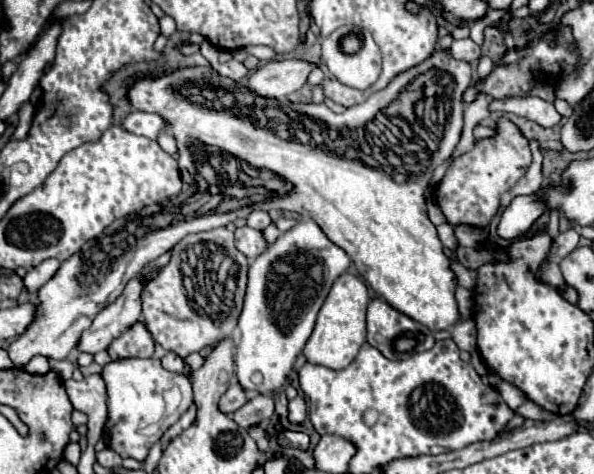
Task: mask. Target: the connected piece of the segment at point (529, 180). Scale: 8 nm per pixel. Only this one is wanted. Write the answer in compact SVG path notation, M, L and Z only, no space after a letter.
M530 141L530 147L532 147L532 155L534 155L534 161L532 161L532 165L528 167L528 171L526 171L526 175L516 183L516 187L512 187L508 193L504 193L502 195L502 199L500 199L500 207L498 207L498 213L496 213L496 217L508 207L508 203L512 201L512 197L516 197L516 195L528 195L528 193L534 193L534 191L538 191L540 189L540 185L542 185L542 153L540 153L540 143L538 141Z

